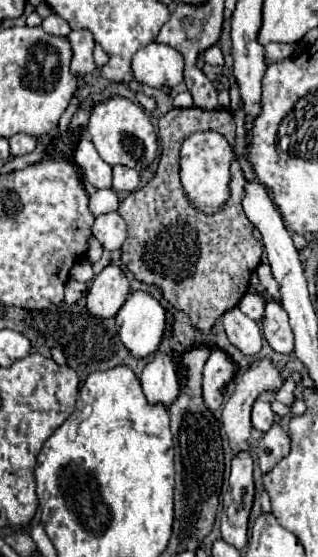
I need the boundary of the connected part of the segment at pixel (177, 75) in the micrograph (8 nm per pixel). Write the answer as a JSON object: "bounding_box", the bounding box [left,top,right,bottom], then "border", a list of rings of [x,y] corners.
{"bounding_box":[131,44,183,88],"border":[[[163,44],[141,48],[131,60],[133,78],[151,88],[175,88],[183,82],[183,58],[177,50]]]}

